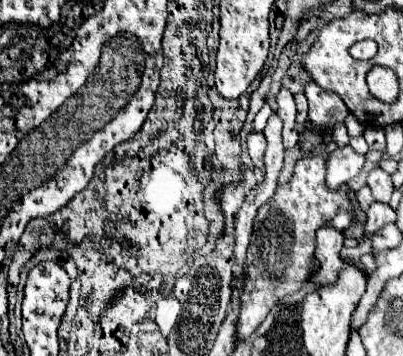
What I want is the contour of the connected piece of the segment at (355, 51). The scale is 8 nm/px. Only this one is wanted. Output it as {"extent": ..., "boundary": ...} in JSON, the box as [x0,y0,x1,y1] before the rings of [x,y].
{"extent":[349,41,377,59],"boundary":[[[359,41],[359,43],[349,47],[349,53],[355,59],[373,59],[375,53],[377,53],[377,43],[373,43],[373,41]]]}

